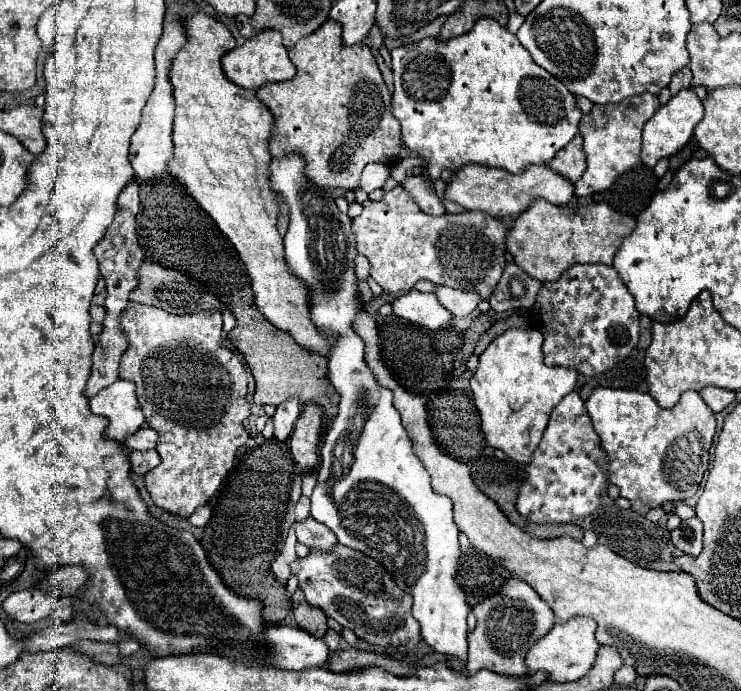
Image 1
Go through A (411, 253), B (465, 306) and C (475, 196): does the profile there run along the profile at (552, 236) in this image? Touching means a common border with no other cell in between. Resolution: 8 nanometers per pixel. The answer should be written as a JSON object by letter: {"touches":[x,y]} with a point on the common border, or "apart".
{"A":{"touches":[506,239]},"B":"apart","C":{"touches":[545,200]}}

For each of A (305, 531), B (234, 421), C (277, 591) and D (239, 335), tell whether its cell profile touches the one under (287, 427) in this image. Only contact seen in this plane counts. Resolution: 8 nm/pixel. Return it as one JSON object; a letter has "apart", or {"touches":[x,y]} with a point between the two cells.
{"A":"apart","B":"apart","C":{"touches":[279,440]},"D":{"touches":[291,398]}}

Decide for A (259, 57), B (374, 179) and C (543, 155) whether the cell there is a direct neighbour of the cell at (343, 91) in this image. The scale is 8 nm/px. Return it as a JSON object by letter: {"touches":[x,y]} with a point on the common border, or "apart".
{"A":{"touches":[284,80]},"B":{"touches":[367,164]},"C":{"touches":[397,120]}}

